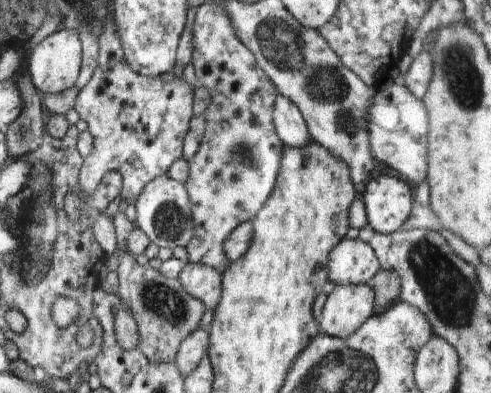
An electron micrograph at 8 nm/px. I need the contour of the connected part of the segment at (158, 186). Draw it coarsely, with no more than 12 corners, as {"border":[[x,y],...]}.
{"border":[[152,180],[136,202],[136,226],[160,248],[194,236],[184,184]]}

